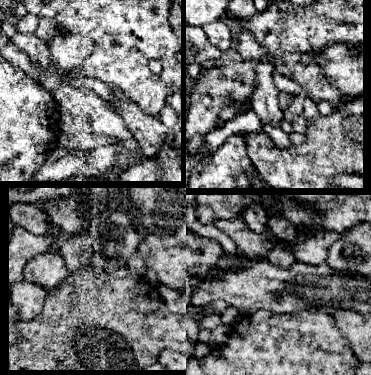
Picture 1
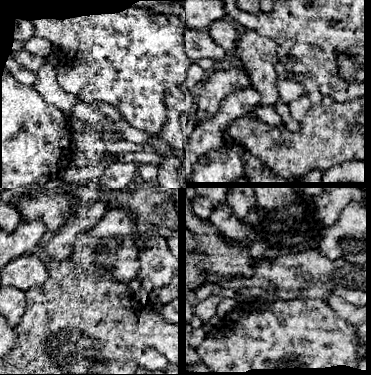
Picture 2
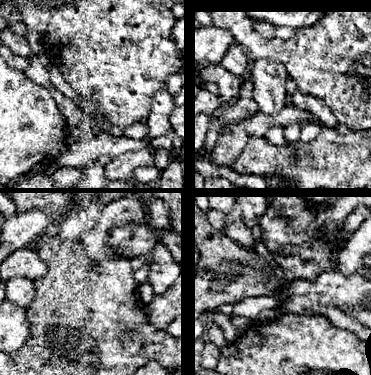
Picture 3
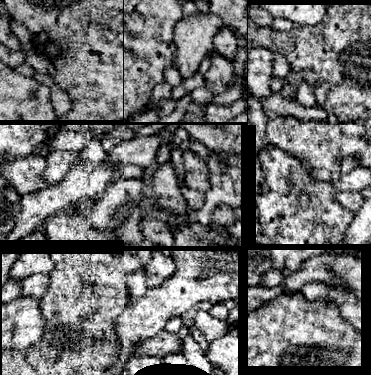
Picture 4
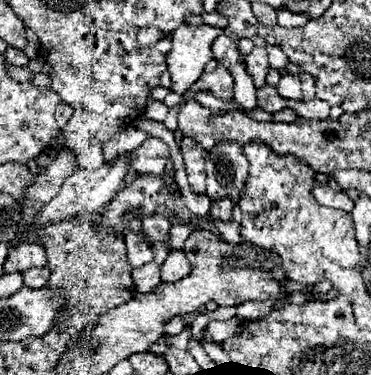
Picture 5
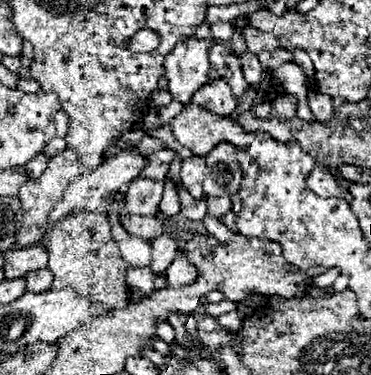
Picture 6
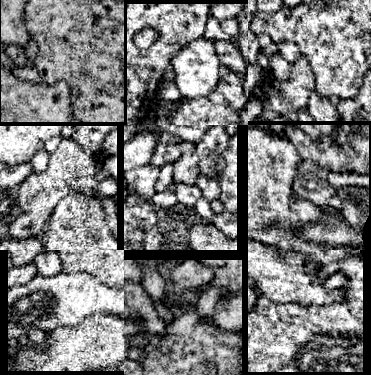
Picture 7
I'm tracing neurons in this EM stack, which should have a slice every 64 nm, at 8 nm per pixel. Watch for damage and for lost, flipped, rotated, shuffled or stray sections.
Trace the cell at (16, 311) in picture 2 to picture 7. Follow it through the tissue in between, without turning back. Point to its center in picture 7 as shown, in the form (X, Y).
(48, 264)

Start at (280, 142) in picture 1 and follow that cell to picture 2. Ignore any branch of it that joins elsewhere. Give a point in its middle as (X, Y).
(269, 116)

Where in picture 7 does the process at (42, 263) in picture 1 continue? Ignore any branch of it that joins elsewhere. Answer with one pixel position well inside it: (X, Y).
(24, 250)

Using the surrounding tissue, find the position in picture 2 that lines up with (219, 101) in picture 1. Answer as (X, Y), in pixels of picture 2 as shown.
(225, 97)

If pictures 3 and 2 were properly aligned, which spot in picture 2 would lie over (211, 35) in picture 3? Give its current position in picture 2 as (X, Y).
(200, 10)

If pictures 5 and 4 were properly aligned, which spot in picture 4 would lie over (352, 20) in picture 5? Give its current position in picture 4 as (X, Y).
(351, 20)

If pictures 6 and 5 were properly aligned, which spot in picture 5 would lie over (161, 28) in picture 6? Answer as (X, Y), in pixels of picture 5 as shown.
(162, 23)

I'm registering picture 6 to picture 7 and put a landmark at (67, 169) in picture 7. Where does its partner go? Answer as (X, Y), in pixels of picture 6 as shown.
(66, 172)

